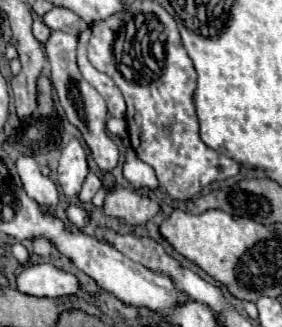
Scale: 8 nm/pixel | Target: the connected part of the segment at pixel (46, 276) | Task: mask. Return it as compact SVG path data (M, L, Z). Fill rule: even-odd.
M50 263L30 265L16 277L16 289L34 297L64 297L78 289L78 279Z

